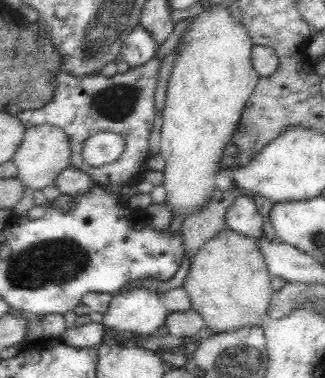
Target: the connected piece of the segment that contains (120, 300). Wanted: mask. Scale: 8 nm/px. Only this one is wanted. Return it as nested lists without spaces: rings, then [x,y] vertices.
[[[132,288],[113,294],[108,310],[103,314],[103,324],[120,333],[130,332],[146,338],[160,330],[167,313],[156,291]]]

